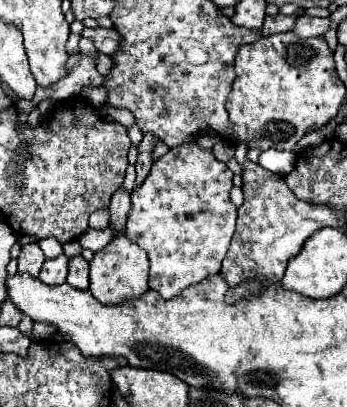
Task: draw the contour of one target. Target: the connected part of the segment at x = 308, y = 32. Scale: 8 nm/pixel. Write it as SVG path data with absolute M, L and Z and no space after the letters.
M300 16L290 32L294 32L298 38L310 38L310 36L322 36L330 26L330 18L312 18L312 16Z

